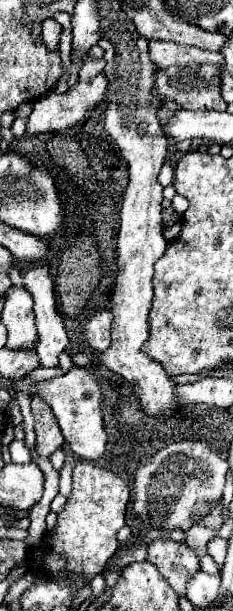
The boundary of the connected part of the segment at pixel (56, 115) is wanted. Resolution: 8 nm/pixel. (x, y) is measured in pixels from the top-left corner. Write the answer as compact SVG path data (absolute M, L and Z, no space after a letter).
M99 74L93 80L95 82L91 84L79 82L79 86L65 94L49 92L45 98L35 102L35 108L27 118L25 136L61 132L77 126L105 96L105 76Z

